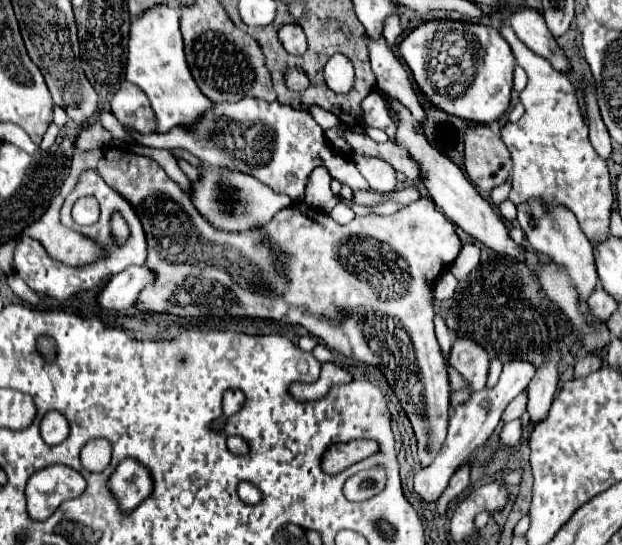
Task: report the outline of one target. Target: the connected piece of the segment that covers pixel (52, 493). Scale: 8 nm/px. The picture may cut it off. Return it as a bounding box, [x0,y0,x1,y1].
[27,465,87,521]

